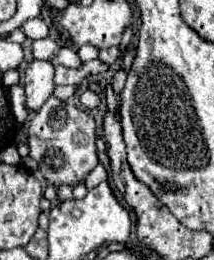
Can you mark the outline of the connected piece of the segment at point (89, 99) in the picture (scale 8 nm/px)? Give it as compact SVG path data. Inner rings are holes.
M85 89L85 91L79 95L79 103L81 103L83 107L87 107L87 109L95 109L95 107L99 107L101 97L99 97L95 91Z

